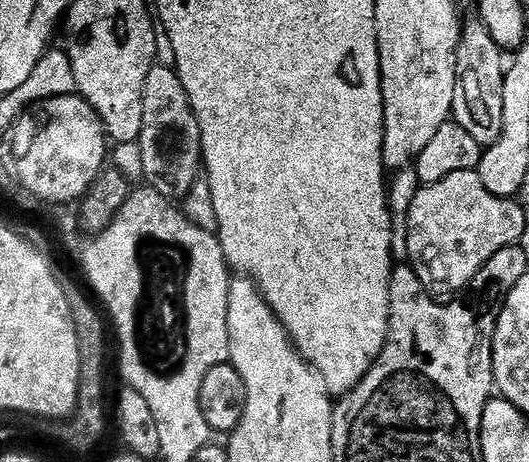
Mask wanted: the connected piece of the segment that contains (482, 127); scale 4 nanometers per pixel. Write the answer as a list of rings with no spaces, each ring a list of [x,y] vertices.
[[[477,17],[467,18],[462,25],[462,32],[456,49],[456,85],[454,86],[454,110],[452,112],[453,122],[464,129],[472,137],[472,141],[489,145],[497,141],[502,128],[502,118],[504,117],[504,52],[501,47],[492,41],[488,29],[483,25],[481,19]]]

